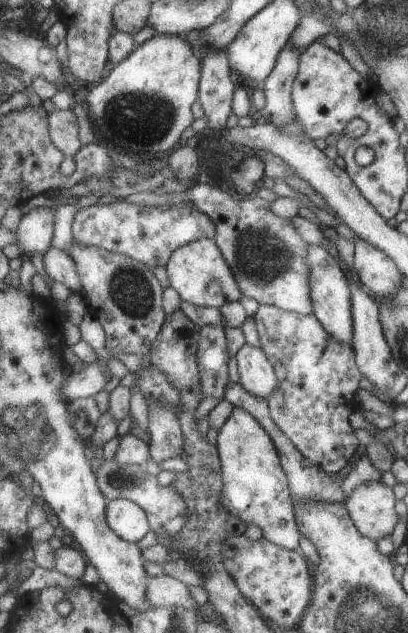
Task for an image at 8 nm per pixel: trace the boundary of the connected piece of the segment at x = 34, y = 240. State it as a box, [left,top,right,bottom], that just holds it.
[18,207,57,257]

